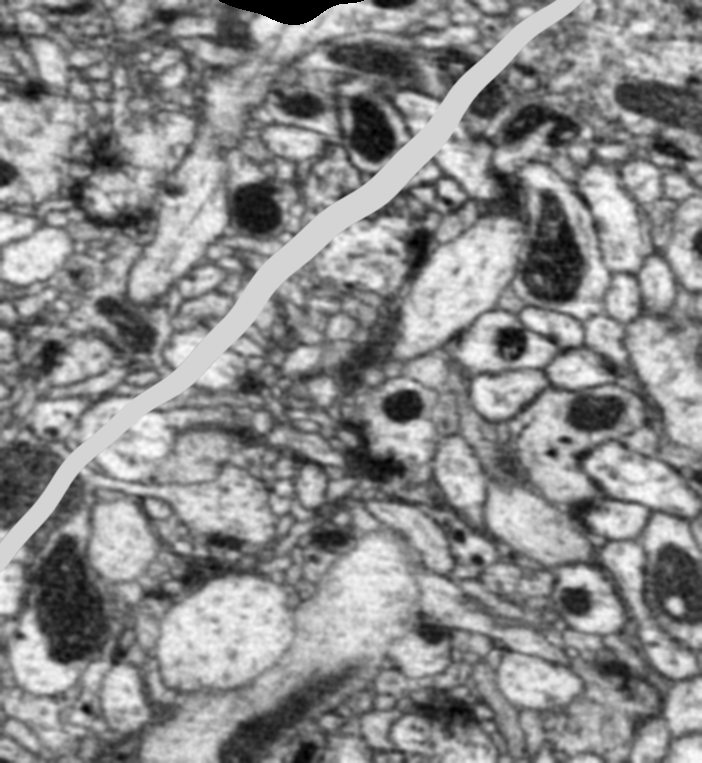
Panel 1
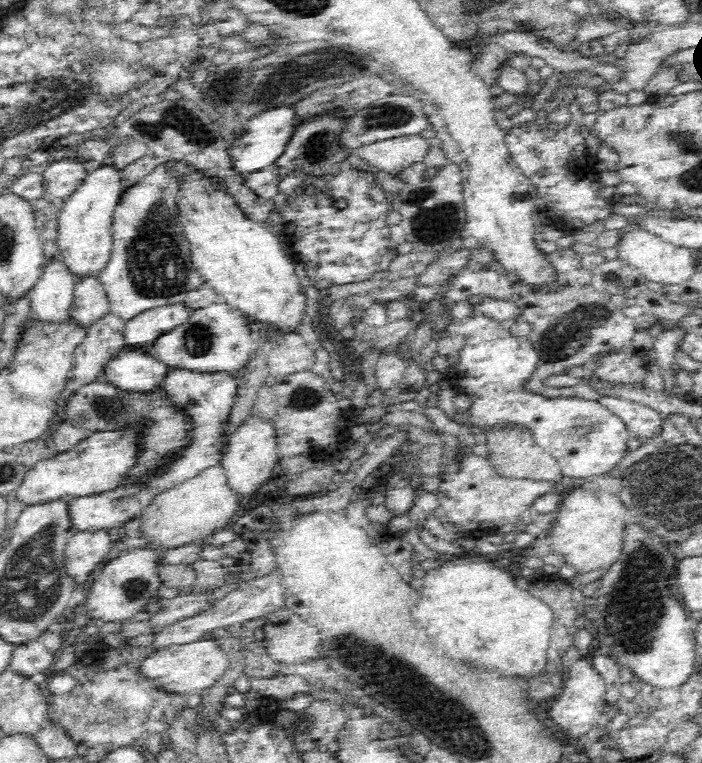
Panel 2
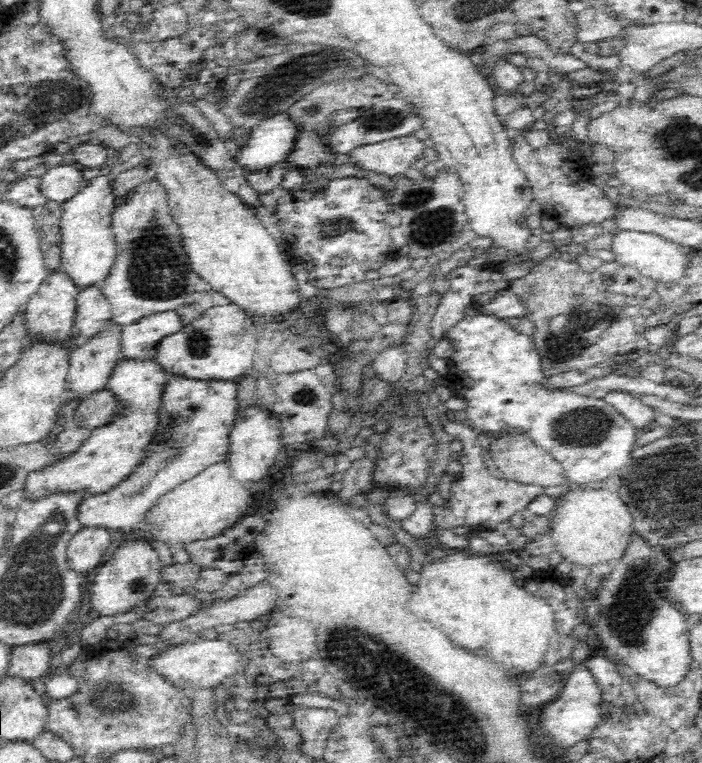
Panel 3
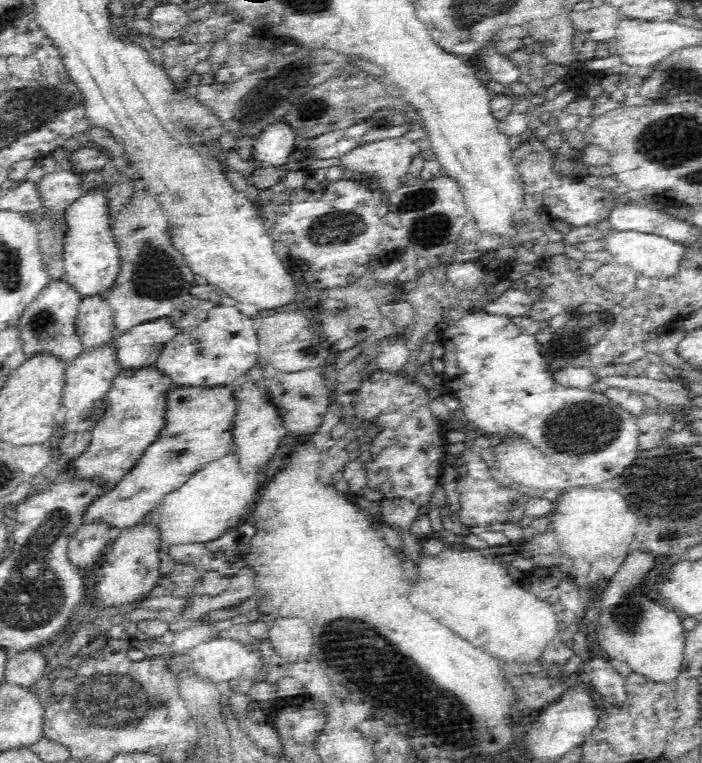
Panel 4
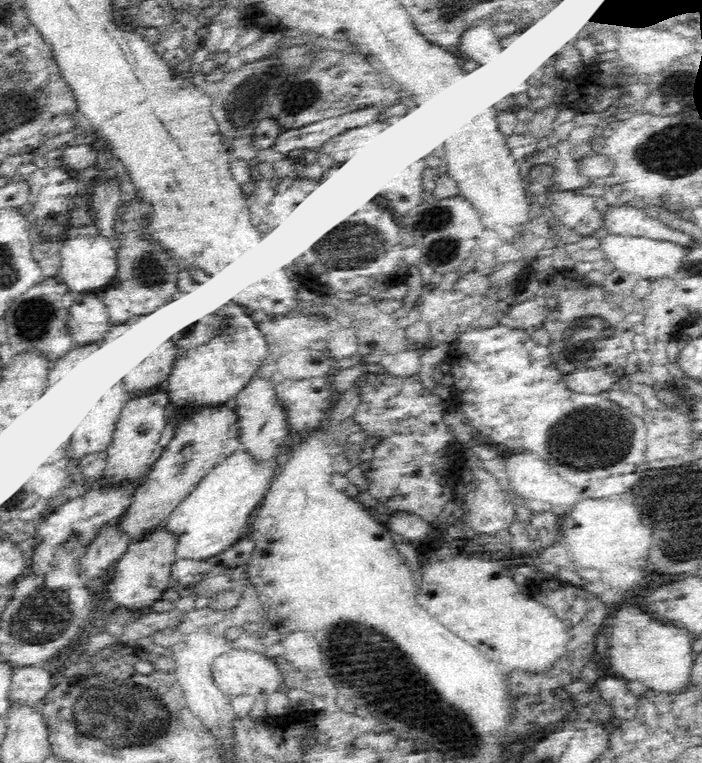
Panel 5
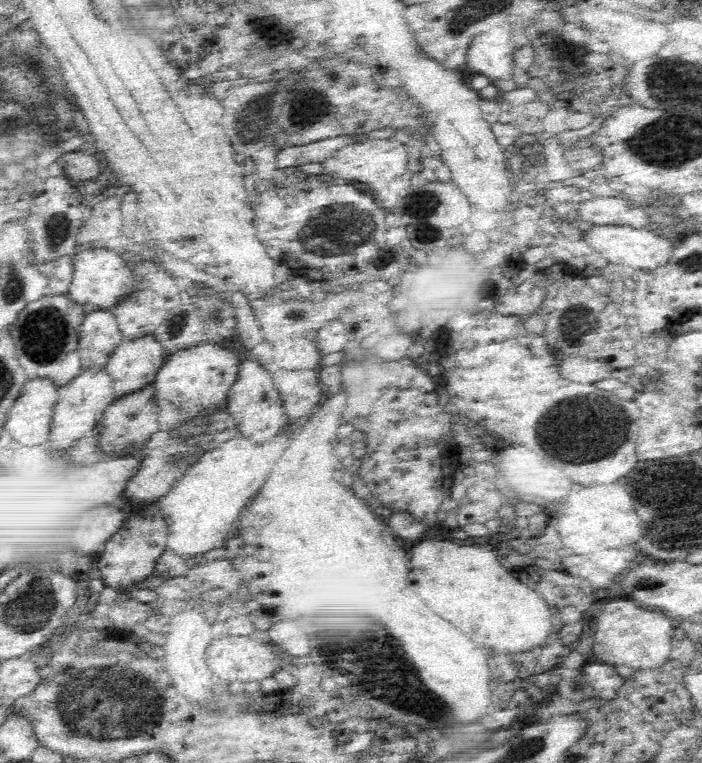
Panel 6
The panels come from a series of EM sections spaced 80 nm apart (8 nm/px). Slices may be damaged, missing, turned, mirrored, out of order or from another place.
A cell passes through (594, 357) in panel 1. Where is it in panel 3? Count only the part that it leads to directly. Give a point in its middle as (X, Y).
(115, 450)

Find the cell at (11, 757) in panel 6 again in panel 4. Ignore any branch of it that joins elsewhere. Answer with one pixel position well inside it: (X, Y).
(20, 718)

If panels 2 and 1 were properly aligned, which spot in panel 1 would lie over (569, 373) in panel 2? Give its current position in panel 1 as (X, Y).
(127, 368)

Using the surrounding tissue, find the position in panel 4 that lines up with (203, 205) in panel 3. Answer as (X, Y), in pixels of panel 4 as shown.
(203, 205)

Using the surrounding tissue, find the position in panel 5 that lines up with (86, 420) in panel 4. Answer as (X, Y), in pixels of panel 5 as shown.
(99, 437)

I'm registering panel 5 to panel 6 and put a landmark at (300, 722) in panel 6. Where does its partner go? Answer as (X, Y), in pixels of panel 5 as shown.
(312, 736)

